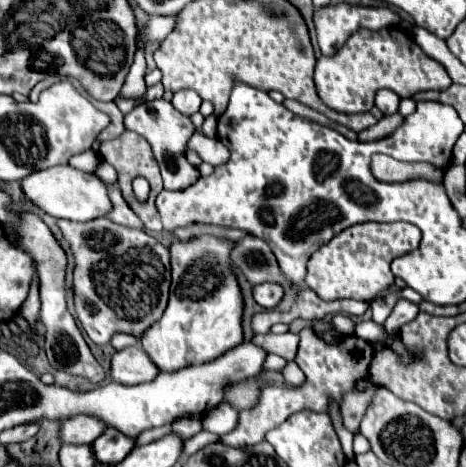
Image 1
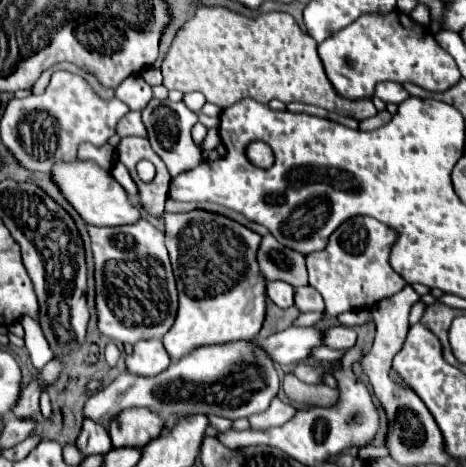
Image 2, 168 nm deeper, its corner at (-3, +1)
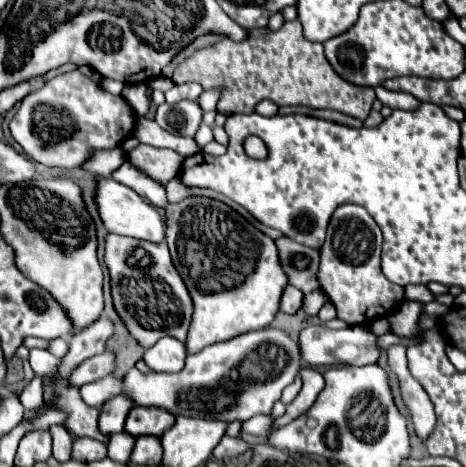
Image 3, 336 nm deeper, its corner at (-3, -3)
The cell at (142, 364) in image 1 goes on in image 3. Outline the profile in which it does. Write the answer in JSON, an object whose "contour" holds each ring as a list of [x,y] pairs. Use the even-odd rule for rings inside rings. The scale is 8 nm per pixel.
{"contour":[[[164,336],[152,348],[146,350],[144,362],[154,372],[180,372],[184,368],[186,356],[188,352],[184,348],[184,342]]]}

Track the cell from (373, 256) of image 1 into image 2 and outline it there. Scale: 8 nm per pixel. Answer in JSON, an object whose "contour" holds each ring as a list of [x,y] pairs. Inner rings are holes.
{"contour":[[[370,216],[346,220],[332,236],[324,250],[306,256],[310,286],[316,288],[326,304],[326,314],[338,316],[348,310],[374,306],[380,300],[400,292],[406,280],[390,266],[390,252],[398,240],[398,232]]]}

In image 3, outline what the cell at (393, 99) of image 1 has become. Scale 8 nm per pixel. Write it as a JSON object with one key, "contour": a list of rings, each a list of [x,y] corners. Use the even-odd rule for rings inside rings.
{"contour":[[[376,86],[376,98],[384,104],[384,106],[390,106],[392,110],[400,108],[400,110],[416,110],[420,100],[408,92],[392,92],[392,90],[386,90],[382,86]]]}

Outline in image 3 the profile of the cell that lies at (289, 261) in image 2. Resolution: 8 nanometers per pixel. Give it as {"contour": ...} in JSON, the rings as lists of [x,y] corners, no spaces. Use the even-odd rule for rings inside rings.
{"contour":[[[286,236],[278,238],[276,246],[280,252],[282,268],[290,278],[290,284],[302,290],[304,294],[318,290],[320,284],[316,280],[316,272],[320,264],[320,252],[304,244],[296,244],[294,240],[288,240]]]}

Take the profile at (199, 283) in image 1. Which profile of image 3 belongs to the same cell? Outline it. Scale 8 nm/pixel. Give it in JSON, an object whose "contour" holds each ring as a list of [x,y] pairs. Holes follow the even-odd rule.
{"contour":[[[126,160],[112,178],[132,188],[150,204],[166,210],[166,244],[194,300],[194,318],[186,340],[190,354],[210,344],[270,326],[280,308],[280,296],[288,286],[288,276],[284,276],[280,268],[278,248],[272,238],[214,198],[188,196],[182,202],[170,204],[166,200],[166,188],[150,176],[144,176],[130,160]]]}

